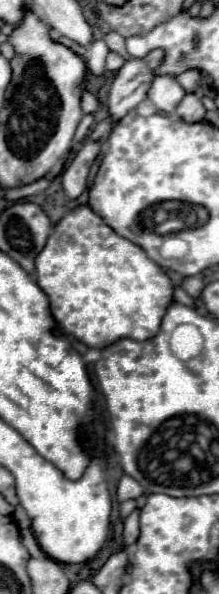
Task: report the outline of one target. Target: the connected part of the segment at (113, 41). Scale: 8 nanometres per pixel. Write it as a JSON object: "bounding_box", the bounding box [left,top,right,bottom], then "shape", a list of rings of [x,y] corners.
{"bounding_box":[103,30,129,58],"shape":[[[109,30],[107,34],[103,34],[103,40],[107,42],[109,50],[115,50],[115,52],[119,52],[123,58],[129,58],[129,54],[127,54],[127,50],[125,50],[125,38],[123,38],[123,36],[119,36],[117,32]]]}

